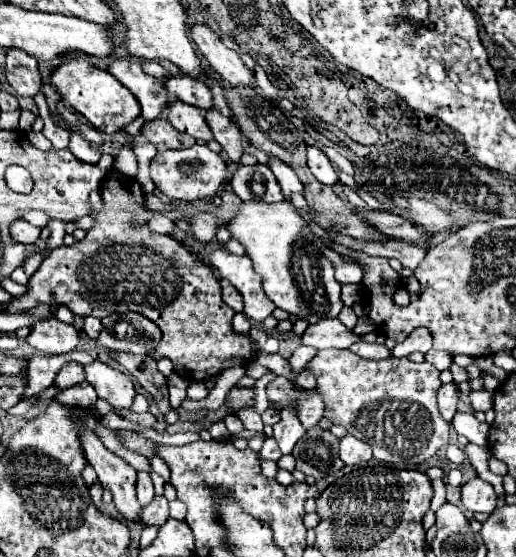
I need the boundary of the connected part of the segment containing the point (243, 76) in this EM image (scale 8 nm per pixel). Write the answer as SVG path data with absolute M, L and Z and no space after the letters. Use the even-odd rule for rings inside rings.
M194 23L190 29L192 43L200 49L200 53L206 57L210 67L230 85L244 85L250 89L256 89L254 73L242 63L240 55L228 47L222 45L220 37L204 23Z

